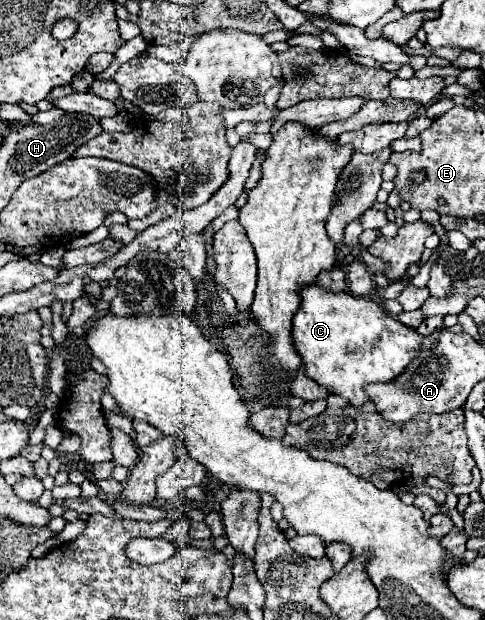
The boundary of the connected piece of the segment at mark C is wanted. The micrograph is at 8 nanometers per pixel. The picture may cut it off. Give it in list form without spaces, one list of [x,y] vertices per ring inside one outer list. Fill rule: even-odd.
[[[318,284],[304,286],[300,298],[302,306],[294,316],[292,342],[304,362],[304,372],[324,388],[334,388],[334,392],[352,406],[362,406],[368,400],[362,390],[364,384],[396,378],[412,358],[418,356],[416,348],[422,336],[386,314],[384,308],[370,298],[324,290]]]

